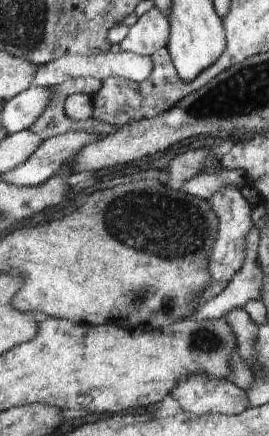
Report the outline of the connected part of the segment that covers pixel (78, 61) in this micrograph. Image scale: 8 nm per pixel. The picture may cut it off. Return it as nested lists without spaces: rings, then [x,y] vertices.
[[[108,51],[90,56],[66,55],[62,58],[52,60],[52,62],[49,62],[48,64],[39,65],[36,74],[34,74],[34,78],[32,78],[32,86],[50,88],[80,77],[92,77],[103,81],[115,76],[134,82],[142,82],[143,80],[150,78],[152,67],[151,56],[140,56],[130,51],[121,51],[118,53]]]

